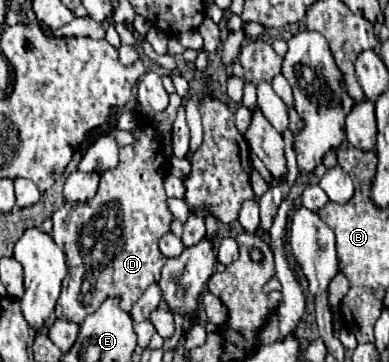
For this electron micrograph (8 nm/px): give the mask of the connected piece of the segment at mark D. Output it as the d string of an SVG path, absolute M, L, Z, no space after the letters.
M148 119L140 121L140 127L136 127L132 133L136 135L136 143L120 147L120 163L116 169L108 169L102 173L98 193L84 203L64 203L52 215L52 239L56 241L56 245L62 245L68 265L66 287L62 287L60 299L56 303L58 319L82 323L84 317L94 313L106 297L114 295L122 295L122 309L130 311L130 307L138 301L144 289L160 281L160 269L164 267L166 257L158 249L158 239L170 231L170 221L174 219L166 207L166 193L162 187L166 175L166 159L162 153L162 145L152 139L154 129Z

